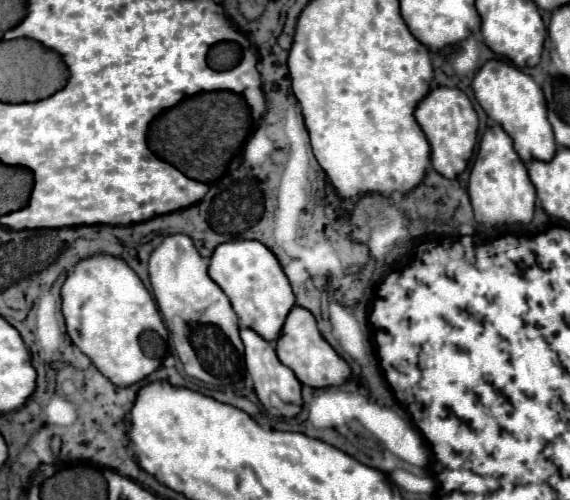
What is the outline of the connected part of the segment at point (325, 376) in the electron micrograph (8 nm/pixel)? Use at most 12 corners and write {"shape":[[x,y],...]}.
{"shape":[[294,306],[276,356],[312,388],[338,386],[350,366]]}

